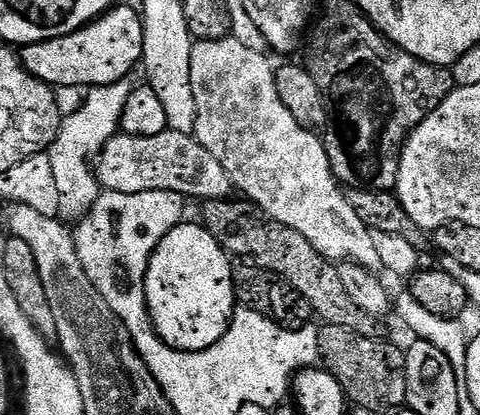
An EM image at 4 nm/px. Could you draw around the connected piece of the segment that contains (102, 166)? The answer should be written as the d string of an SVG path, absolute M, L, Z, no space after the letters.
M170 129L156 136L131 136L116 133L93 160L95 179L103 191L113 193L153 193L168 191L188 200L226 199L233 188L229 173L221 169L221 161L199 144L194 135L177 133Z

